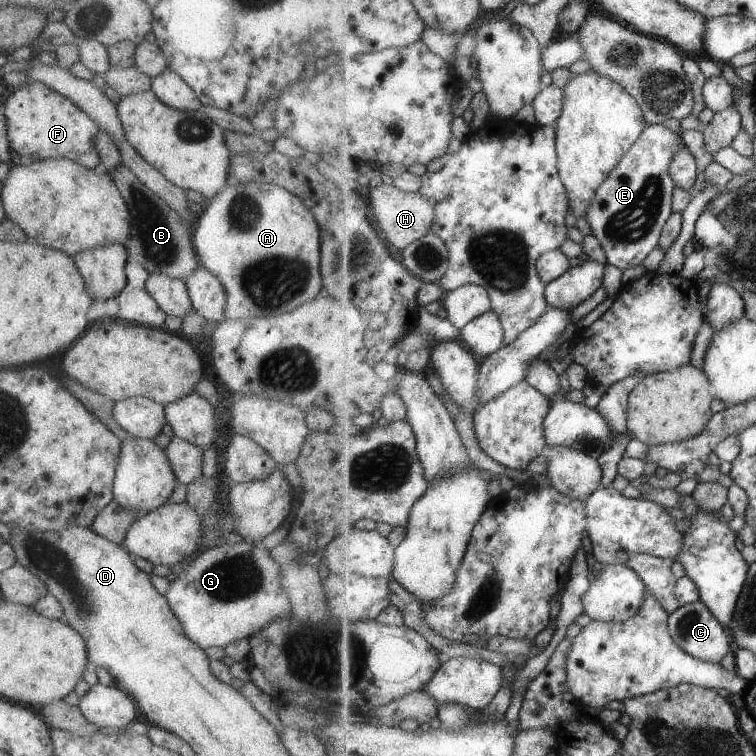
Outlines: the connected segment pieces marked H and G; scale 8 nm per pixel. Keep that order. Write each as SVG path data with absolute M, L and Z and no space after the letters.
M375 184L364 187L369 200L371 216L381 230L384 240L399 251L405 250L409 244L420 240L421 236L432 231L433 220L436 220L436 205L419 192L403 191L394 184Z
M243 539L209 547L183 564L183 570L170 582L164 598L181 624L183 634L197 644L197 648L223 649L235 640L247 639L259 632L275 618L285 618L291 613L287 596L279 584L279 566L269 551Z

